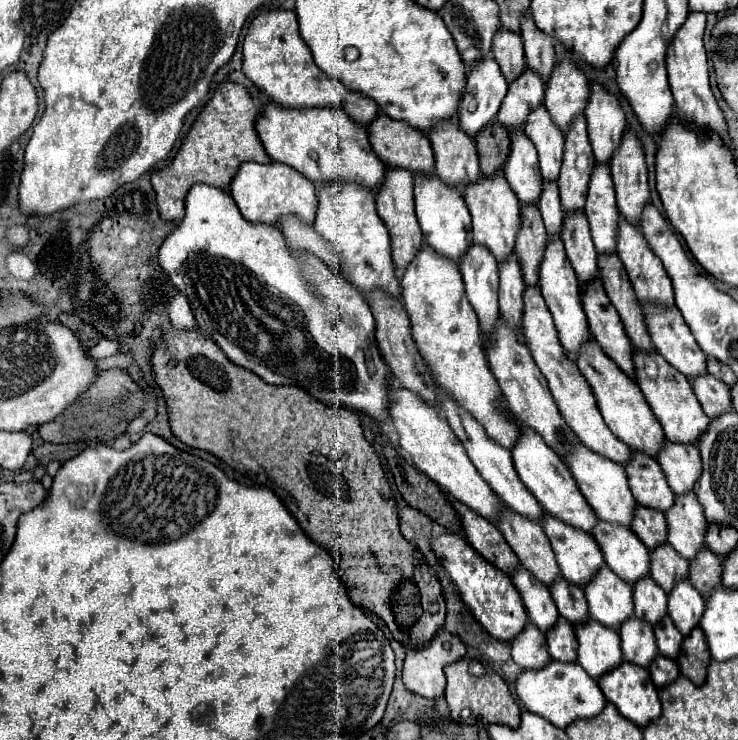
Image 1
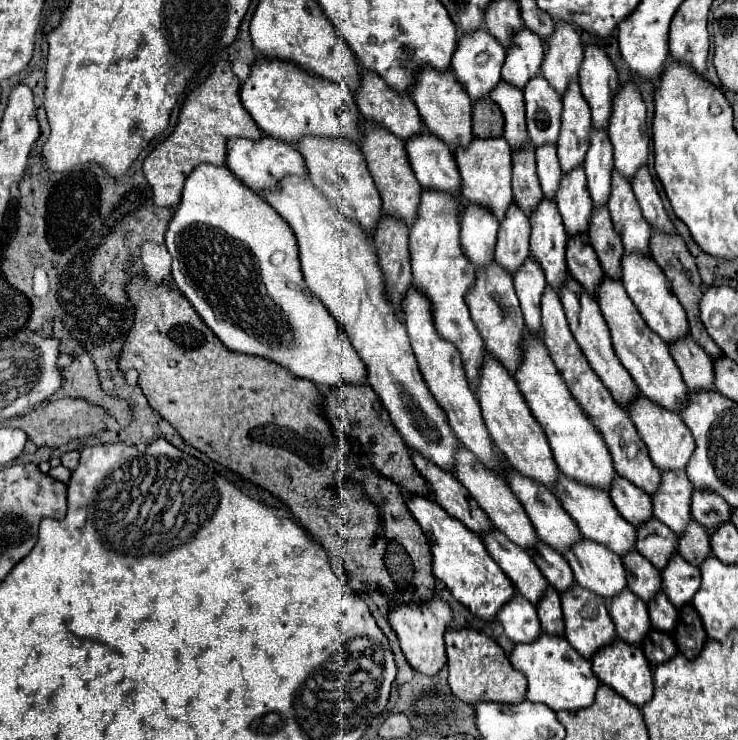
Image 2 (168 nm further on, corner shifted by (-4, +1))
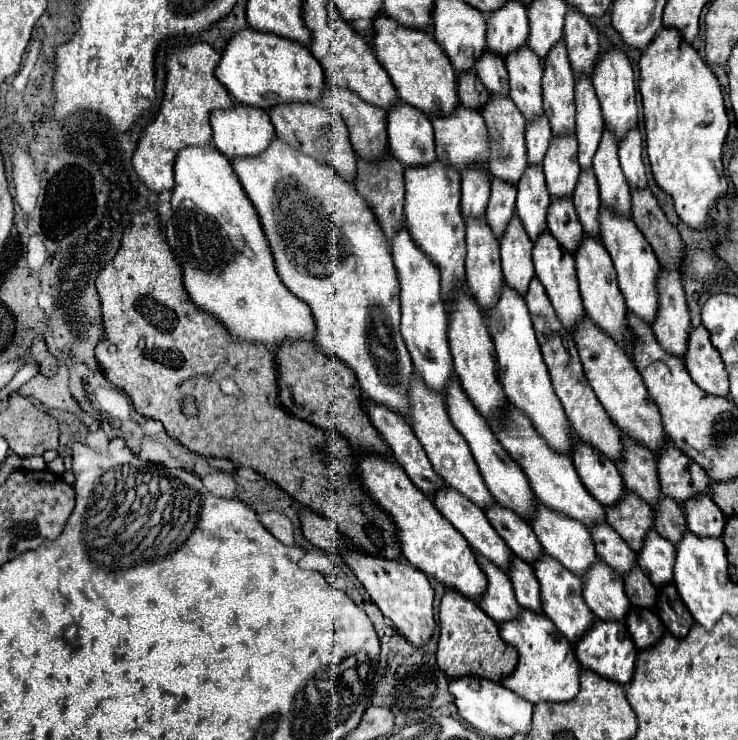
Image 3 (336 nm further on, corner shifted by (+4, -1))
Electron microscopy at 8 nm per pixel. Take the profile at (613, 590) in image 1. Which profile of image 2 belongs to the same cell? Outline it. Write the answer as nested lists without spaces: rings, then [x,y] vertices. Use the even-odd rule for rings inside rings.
[[[588,537],[576,541],[564,557],[572,567],[576,583],[604,599],[618,595],[626,587],[620,555]]]

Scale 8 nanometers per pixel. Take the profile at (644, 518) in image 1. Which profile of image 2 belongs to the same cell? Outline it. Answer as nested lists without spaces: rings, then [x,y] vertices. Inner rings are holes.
[[[614,475],[610,485],[610,499],[620,511],[624,519],[632,525],[640,525],[652,517],[652,499],[640,487],[630,483],[628,479]]]

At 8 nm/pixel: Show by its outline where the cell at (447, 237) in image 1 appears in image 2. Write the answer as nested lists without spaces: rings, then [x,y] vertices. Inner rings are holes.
[[[422,131],[422,135],[406,139],[406,153],[424,189],[442,189],[452,195],[460,193],[460,173],[456,171],[452,149],[442,139],[430,131]]]

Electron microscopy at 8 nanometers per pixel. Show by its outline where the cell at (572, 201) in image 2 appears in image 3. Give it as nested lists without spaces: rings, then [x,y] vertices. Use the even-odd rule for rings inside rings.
[[[552,137],[548,153],[544,157],[544,175],[548,193],[552,199],[560,201],[562,197],[572,197],[576,181],[580,177],[580,167],[576,165],[576,137]]]

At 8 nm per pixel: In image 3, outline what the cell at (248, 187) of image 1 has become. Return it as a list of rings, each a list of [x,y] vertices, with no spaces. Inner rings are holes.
[[[236,105],[234,109],[212,113],[210,125],[212,125],[212,137],[214,137],[212,141],[216,149],[222,155],[226,155],[230,161],[240,159],[240,157],[258,157],[260,153],[264,153],[264,149],[268,149],[268,145],[276,137],[274,125],[270,123],[268,113],[260,109],[248,109],[244,105]]]

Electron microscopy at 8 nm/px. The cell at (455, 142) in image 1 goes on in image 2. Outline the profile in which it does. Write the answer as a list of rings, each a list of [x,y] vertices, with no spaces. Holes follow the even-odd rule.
[[[426,65],[416,75],[416,79],[410,87],[412,87],[410,97],[414,99],[414,103],[420,111],[420,117],[430,133],[444,139],[444,143],[448,143],[450,149],[466,147],[472,141],[472,101],[450,69],[434,71],[432,67]]]

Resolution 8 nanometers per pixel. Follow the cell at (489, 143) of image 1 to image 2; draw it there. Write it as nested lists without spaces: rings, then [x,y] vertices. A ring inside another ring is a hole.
[[[486,95],[474,103],[472,131],[476,137],[500,137],[504,135],[504,115],[500,107]]]

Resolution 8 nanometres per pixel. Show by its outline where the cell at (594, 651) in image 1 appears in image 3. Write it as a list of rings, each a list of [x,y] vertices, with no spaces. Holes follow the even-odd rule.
[[[544,555],[540,561],[534,563],[536,577],[540,581],[540,593],[542,593],[542,609],[544,615],[552,619],[552,623],[558,627],[558,631],[570,641],[576,643],[584,633],[594,625],[596,617],[588,609],[584,597],[582,597],[582,579],[572,575],[568,569],[564,569],[558,561],[554,561],[550,555]]]

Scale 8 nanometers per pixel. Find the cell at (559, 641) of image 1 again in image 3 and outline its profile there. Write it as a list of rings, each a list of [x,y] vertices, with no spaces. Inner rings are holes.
[[[518,557],[516,561],[512,561],[510,581],[514,585],[514,593],[516,593],[520,607],[534,611],[534,613],[542,613],[540,583],[536,581],[536,575],[532,573],[532,567],[526,561],[520,561]]]

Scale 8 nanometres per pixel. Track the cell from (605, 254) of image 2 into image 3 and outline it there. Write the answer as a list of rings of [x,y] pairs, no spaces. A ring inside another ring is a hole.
[[[594,171],[580,173],[572,201],[574,201],[574,207],[576,207],[578,219],[584,227],[584,233],[600,239],[600,221],[598,221],[600,197],[598,197],[598,185],[596,185]]]

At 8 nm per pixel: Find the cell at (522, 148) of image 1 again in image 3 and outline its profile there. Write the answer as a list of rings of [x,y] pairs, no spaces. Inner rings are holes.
[[[484,51],[484,55],[476,63],[476,75],[480,77],[482,85],[488,89],[490,95],[508,95],[508,71],[504,59]]]

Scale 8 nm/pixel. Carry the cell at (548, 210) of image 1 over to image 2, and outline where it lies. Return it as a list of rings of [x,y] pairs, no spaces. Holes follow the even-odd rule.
[[[544,143],[544,145],[536,147],[536,165],[538,165],[538,177],[540,177],[544,197],[552,199],[556,195],[556,189],[562,179],[554,143]]]

